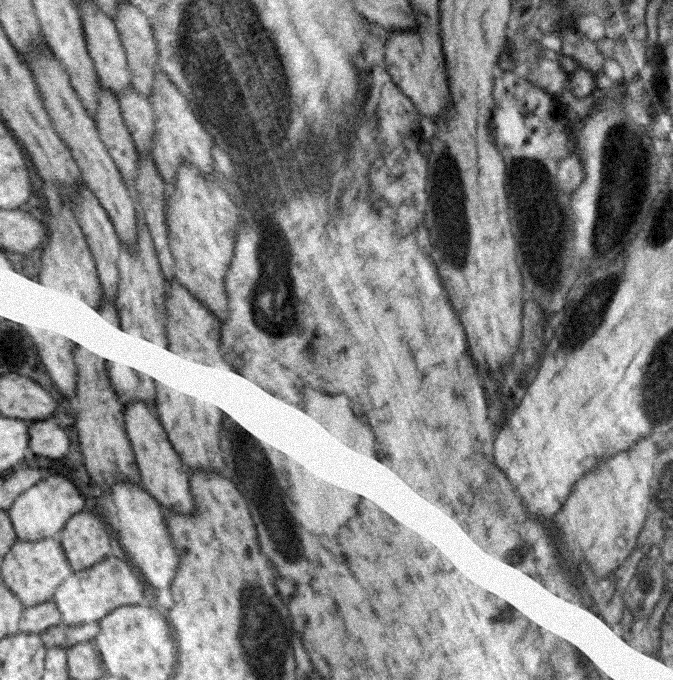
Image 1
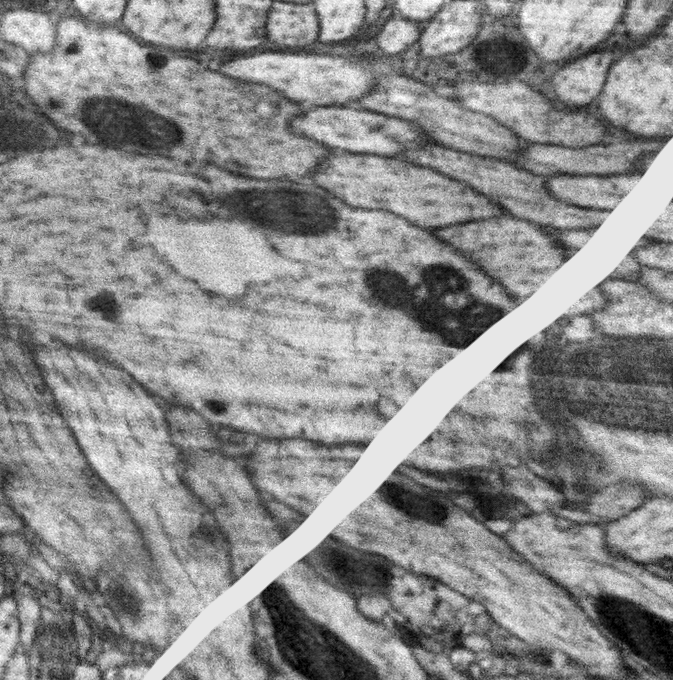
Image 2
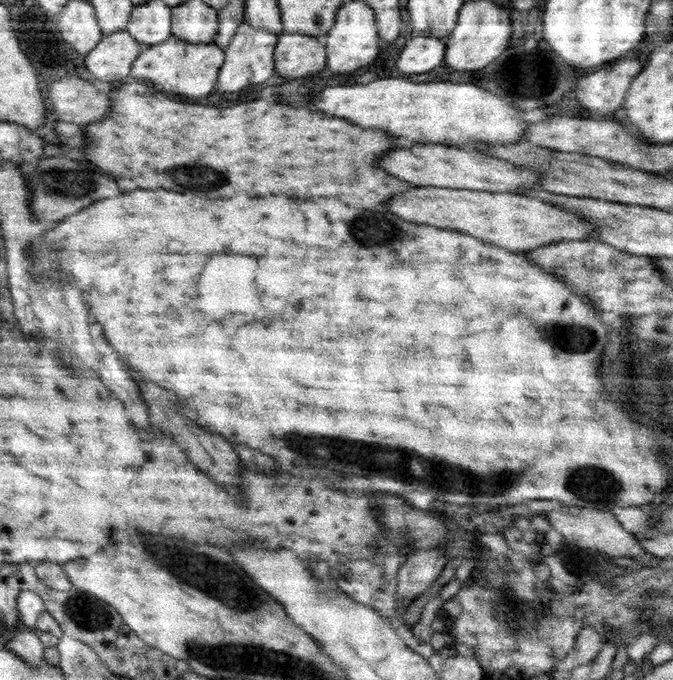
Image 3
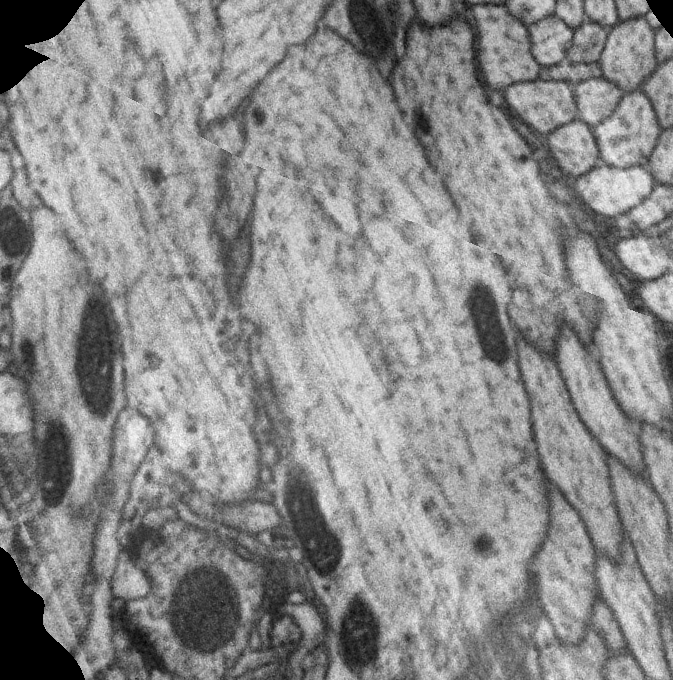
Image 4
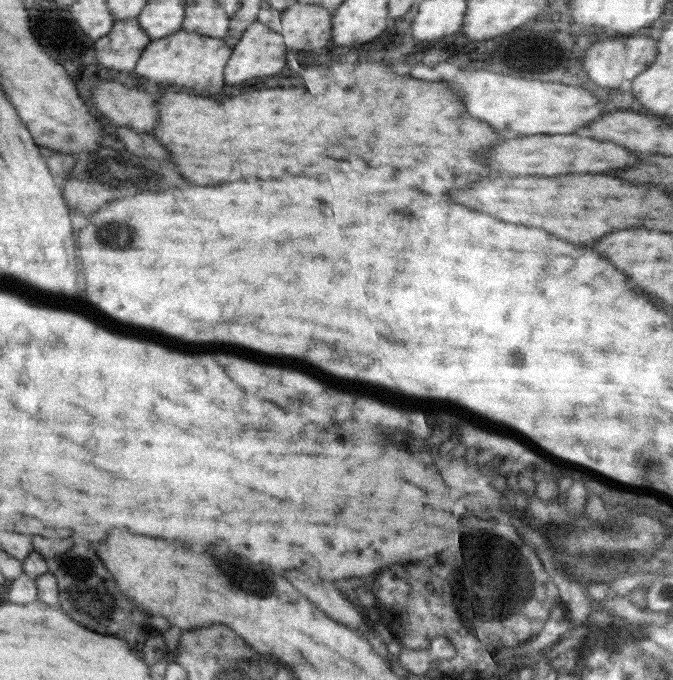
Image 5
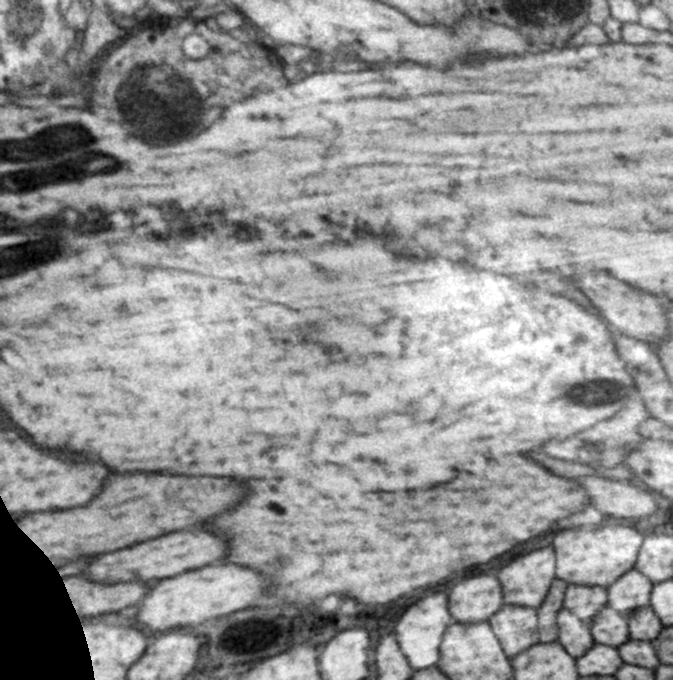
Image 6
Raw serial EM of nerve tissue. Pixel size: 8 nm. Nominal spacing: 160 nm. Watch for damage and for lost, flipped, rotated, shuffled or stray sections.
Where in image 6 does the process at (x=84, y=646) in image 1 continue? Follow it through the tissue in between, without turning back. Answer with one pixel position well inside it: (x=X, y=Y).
(x=583, y=601)

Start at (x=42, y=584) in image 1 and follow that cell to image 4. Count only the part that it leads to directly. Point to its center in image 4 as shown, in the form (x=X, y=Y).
(x=627, y=140)

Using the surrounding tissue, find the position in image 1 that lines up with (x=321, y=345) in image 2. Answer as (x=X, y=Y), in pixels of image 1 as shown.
(x=360, y=325)

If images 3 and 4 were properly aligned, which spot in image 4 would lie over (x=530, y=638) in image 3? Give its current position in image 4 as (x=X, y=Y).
(x=191, y=633)

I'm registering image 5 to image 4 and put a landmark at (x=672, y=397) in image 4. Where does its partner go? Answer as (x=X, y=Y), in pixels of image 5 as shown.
(x=543, y=86)

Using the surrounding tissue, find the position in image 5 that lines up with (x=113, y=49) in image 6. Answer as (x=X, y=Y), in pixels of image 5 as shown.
(x=517, y=639)

